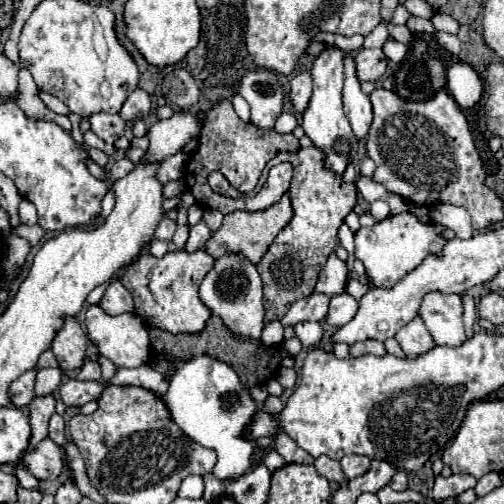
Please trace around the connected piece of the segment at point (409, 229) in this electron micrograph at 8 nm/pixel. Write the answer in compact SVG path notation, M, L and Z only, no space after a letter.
M409 212L389 216L371 228L359 228L359 232L355 234L355 258L363 262L375 286L389 288L395 282L399 282L405 274L409 274L413 268L417 268L429 252L441 250L441 246L445 244L445 240L439 236L441 228L441 224L423 224L421 220L417 220L417 216Z

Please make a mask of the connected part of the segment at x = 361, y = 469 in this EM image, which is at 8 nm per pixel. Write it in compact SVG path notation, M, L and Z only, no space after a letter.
M353 454L353 456L343 456L341 458L341 468L343 468L343 472L349 480L365 474L369 470L369 466L371 466L371 460L367 456Z

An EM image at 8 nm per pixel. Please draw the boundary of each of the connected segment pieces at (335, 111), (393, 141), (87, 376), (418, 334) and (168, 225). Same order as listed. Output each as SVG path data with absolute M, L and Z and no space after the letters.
M325 44L323 52L315 58L313 68L313 96L303 112L303 130L313 140L317 148L321 148L327 154L325 166L331 168L335 174L343 174L345 166L351 162L353 154L357 152L357 138L349 126L347 116L343 114L343 102L341 102L341 88L343 88L343 52L337 46Z
M375 88L371 104L375 118L367 136L367 154L377 164L373 182L399 194L405 202L463 206L469 210L475 230L503 222L503 202L485 186L487 172L473 144L467 118L445 90L425 102L407 102L389 90Z
M87 360L87 362L79 368L77 380L85 380L85 382L89 382L89 380L101 380L101 368L99 368L99 364L93 362L93 360Z
M419 316L413 318L405 328L401 328L395 334L395 338L397 338L401 350L411 358L431 350L431 334Z
M165 216L161 222L159 222L159 226L157 226L157 230L155 230L155 238L159 238L159 240L171 240L171 236L173 236L173 232L175 232L175 228L177 228L177 222L173 220L173 218L169 218L169 216Z

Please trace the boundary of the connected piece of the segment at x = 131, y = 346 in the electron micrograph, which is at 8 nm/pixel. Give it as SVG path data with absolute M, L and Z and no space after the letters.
M89 306L87 310L87 334L91 342L97 346L99 354L109 358L115 368L137 368L143 366L149 358L149 334L147 324L137 314L121 314L121 316L109 316L99 306Z

